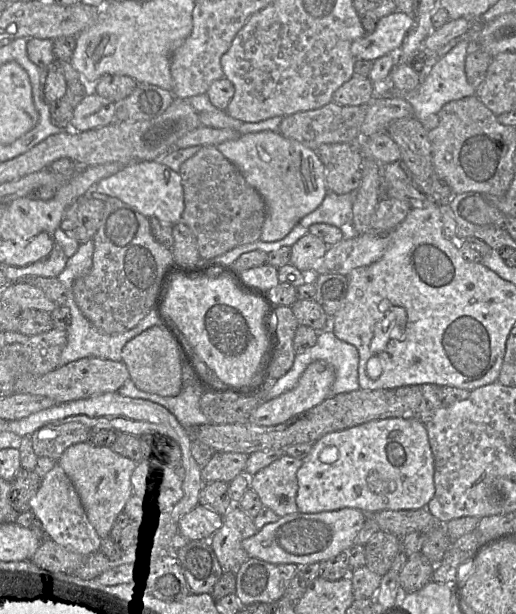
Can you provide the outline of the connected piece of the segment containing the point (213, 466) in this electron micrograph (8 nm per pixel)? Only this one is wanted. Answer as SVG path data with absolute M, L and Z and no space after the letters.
M215 452L210 461L201 468L204 483L215 481L230 483L244 472L248 456L242 453Z

